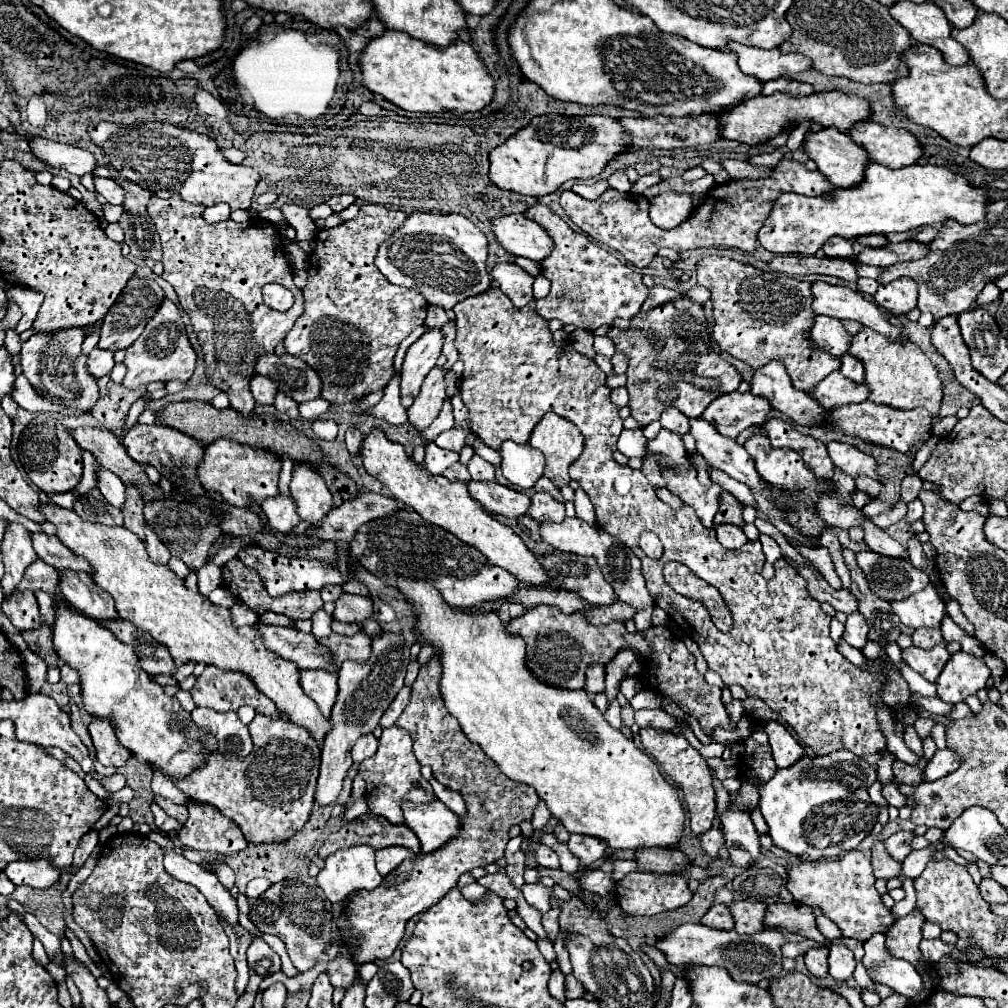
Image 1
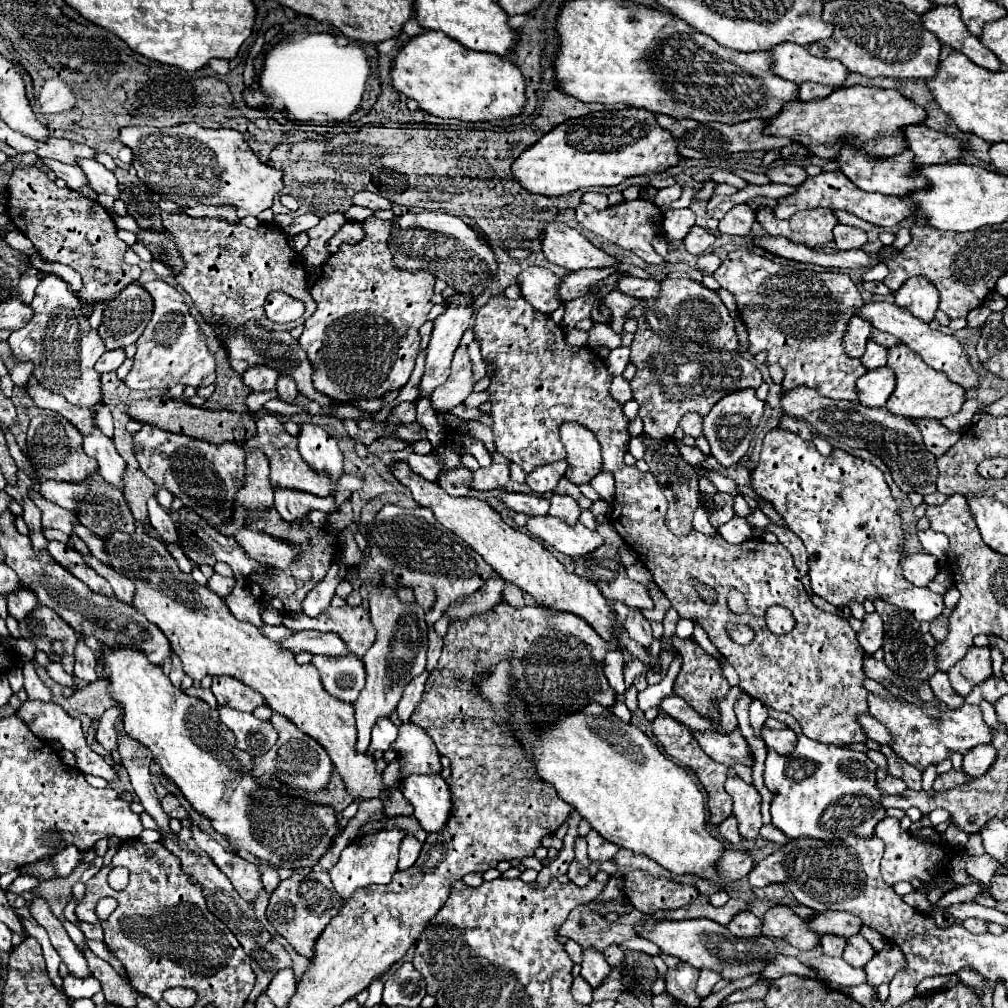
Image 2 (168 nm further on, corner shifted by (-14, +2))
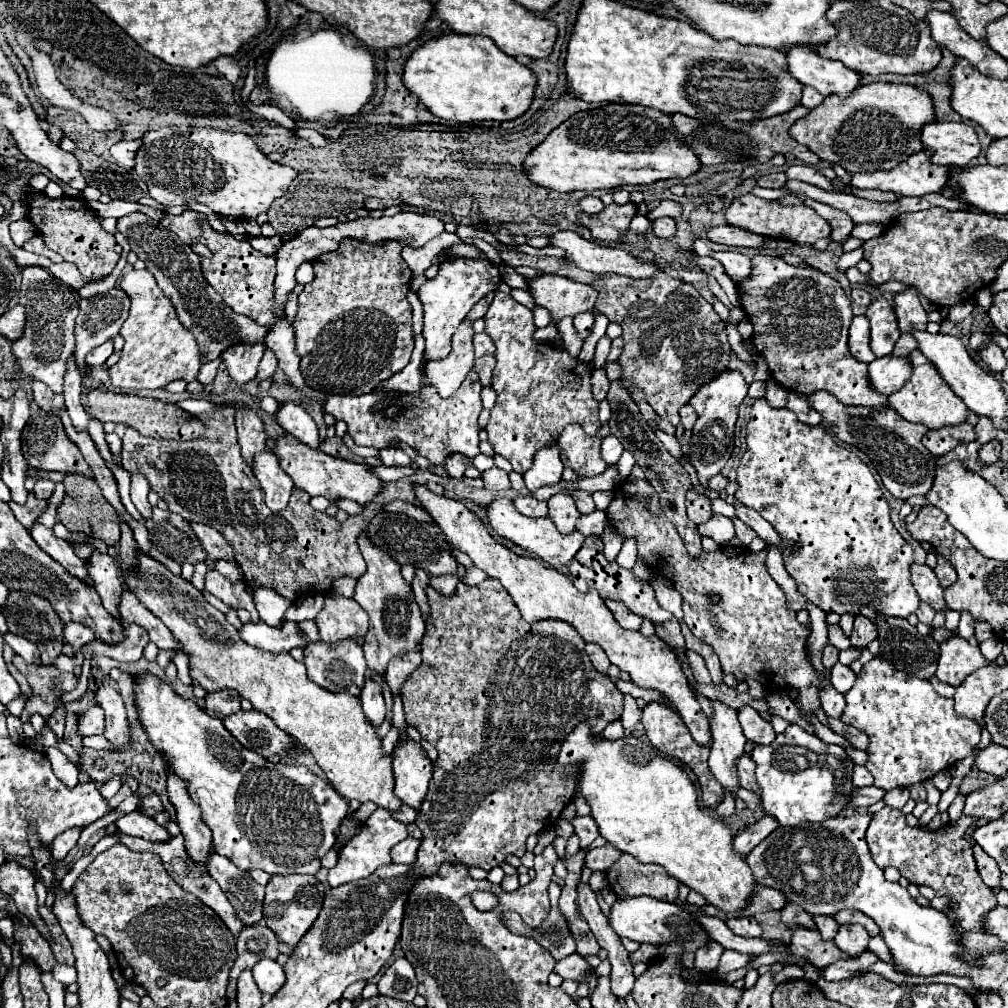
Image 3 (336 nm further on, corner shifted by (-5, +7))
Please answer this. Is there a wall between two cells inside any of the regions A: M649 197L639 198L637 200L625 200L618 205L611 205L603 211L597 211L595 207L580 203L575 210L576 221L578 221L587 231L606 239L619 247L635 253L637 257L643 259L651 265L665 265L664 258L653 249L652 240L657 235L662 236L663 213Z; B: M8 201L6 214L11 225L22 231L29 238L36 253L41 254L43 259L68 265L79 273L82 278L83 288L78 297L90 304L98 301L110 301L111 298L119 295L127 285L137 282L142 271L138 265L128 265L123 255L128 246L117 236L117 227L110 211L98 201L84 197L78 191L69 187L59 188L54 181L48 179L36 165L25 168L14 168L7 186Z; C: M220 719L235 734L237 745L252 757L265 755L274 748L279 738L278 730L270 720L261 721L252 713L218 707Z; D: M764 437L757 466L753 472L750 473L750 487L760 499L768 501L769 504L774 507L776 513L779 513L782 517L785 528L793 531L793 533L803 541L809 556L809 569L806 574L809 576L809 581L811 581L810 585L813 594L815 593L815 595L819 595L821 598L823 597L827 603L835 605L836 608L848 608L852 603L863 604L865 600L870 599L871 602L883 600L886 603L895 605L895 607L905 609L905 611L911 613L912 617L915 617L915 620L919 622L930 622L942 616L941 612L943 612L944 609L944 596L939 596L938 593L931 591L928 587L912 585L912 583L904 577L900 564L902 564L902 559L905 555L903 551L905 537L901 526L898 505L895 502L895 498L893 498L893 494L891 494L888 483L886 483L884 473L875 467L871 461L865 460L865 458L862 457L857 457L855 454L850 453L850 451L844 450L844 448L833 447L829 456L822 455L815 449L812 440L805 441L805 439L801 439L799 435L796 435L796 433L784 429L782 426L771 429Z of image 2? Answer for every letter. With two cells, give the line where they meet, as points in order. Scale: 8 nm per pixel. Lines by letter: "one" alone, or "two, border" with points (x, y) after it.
A: one
B: one
C: one
D: one

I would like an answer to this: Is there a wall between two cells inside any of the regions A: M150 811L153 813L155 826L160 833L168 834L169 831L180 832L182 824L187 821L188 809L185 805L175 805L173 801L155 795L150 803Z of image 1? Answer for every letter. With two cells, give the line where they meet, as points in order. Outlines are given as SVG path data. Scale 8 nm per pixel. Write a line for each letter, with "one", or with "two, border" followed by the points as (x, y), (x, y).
A: two, border (153, 800), (167, 813), (181, 824)

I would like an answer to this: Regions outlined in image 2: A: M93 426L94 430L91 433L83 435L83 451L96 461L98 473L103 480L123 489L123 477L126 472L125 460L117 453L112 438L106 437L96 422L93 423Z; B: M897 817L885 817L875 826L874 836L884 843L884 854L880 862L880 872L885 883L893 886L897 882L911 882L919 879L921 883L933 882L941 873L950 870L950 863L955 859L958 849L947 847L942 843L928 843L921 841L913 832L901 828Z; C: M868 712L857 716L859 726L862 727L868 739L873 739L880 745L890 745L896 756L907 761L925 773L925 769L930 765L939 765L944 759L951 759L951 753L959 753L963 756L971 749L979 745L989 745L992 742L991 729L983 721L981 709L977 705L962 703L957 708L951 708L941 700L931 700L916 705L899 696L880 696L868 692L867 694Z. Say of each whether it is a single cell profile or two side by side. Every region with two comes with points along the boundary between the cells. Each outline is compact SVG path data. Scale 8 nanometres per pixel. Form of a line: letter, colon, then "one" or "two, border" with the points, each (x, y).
A: one
B: one
C: two, border (867, 713), (874, 716), (886, 728), (890, 736), (890, 745)

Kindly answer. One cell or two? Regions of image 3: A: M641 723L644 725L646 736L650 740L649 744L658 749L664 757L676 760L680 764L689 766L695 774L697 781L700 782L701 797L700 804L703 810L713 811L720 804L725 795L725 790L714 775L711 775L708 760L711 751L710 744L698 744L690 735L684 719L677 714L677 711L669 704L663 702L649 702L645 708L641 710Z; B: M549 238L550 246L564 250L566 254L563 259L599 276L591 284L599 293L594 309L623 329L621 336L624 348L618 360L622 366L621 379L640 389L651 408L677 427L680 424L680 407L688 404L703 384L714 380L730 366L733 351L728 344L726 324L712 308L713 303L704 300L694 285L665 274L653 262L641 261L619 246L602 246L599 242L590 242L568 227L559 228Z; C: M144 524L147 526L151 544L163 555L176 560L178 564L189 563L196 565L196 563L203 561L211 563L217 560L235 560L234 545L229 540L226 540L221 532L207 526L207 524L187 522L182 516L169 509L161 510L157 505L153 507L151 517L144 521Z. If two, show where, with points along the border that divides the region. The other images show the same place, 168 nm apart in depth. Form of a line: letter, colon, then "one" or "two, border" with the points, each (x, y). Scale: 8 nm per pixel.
A: one
B: two, border (659, 269), (645, 278), (631, 278), (628, 275), (619, 275), (617, 273), (598, 275)
C: two, border (191, 523), (190, 529), (201, 544), (208, 560)

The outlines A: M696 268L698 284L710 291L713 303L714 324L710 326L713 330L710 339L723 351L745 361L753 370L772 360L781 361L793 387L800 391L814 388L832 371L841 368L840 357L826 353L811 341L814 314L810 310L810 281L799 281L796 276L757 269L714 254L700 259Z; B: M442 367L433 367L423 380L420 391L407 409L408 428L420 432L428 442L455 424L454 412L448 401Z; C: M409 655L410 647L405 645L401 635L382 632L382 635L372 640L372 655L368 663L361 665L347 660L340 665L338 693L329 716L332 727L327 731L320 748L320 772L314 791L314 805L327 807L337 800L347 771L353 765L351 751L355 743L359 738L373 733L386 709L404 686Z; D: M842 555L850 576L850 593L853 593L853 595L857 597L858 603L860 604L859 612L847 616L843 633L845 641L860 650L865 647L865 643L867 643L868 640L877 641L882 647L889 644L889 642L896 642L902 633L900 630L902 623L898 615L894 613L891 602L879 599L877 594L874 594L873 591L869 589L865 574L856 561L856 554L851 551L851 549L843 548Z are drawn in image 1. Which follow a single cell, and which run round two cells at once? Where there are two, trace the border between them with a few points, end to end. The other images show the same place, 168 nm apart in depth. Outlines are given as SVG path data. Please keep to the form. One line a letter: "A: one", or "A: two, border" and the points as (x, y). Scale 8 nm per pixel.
A: one
B: two, border (447, 400), (442, 403), (440, 410), (432, 421), (419, 431)
C: one
D: two, border (860, 611), (869, 628), (868, 639)

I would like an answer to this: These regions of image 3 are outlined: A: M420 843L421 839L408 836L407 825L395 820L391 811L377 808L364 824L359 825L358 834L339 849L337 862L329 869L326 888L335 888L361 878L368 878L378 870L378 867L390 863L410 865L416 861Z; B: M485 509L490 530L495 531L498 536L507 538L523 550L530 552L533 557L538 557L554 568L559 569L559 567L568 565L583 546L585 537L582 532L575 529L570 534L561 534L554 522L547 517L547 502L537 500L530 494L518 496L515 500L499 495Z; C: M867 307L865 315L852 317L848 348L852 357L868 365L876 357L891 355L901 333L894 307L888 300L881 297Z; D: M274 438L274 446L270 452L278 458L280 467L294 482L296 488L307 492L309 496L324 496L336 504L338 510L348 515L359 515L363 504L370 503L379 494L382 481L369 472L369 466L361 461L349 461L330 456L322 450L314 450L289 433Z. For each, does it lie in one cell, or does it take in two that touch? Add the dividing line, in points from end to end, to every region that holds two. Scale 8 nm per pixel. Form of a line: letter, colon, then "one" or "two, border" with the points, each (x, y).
A: two, border (408, 836), (400, 839), (390, 849), (390, 859), (392, 862)
B: two, border (513, 500), (513, 505), (524, 515), (546, 517)
C: two, border (865, 314), (869, 324), (869, 347), (876, 356)
D: two, border (333, 501), (337, 498), (348, 498), (362, 505)

